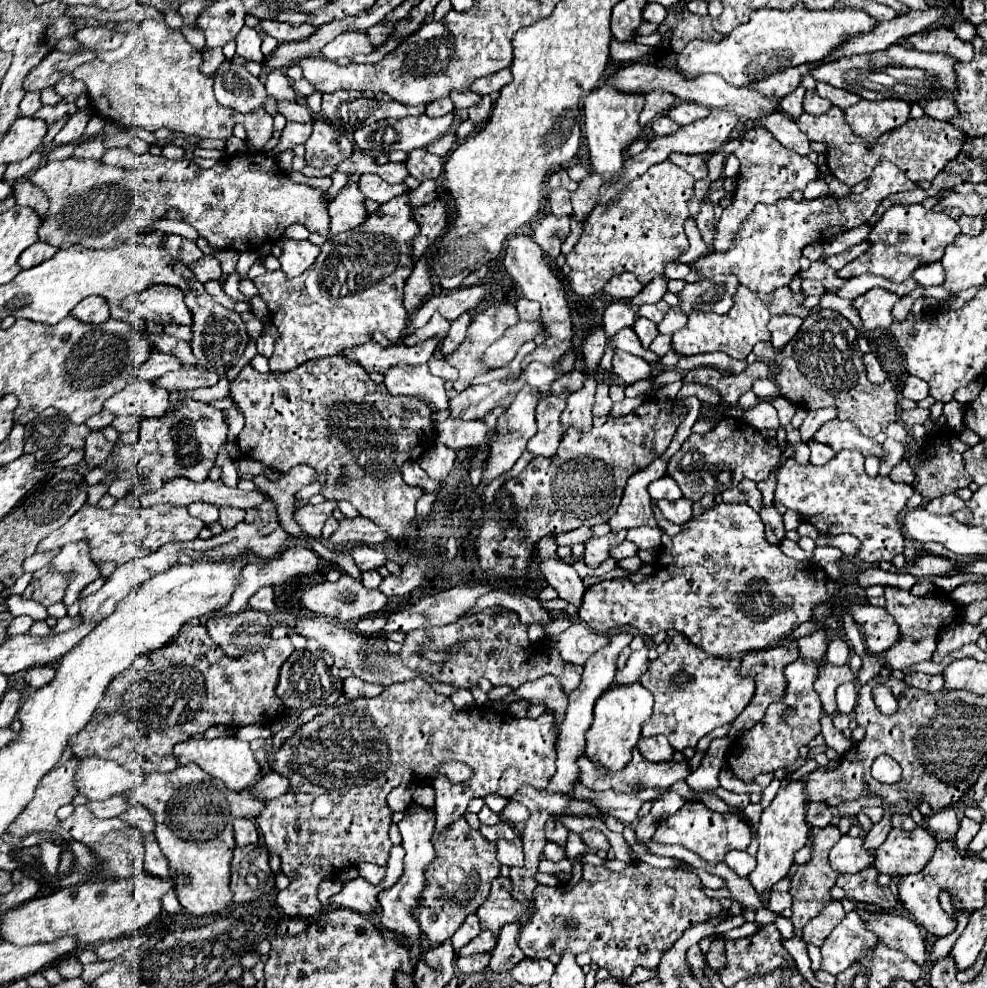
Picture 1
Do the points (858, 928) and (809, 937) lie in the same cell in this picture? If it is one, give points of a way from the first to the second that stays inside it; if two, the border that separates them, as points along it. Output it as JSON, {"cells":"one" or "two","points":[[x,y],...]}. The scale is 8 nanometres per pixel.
{"cells":"two","points":[[821,946],[828,938],[828,935],[834,930],[834,927],[844,919],[845,912]]}

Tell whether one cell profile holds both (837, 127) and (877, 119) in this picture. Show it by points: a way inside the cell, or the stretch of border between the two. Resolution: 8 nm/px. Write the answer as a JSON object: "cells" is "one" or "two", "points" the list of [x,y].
{"cells":"two","points":[[844,110],[845,120],[850,124],[852,131],[869,141],[876,140],[886,131],[901,127],[911,118]]}

